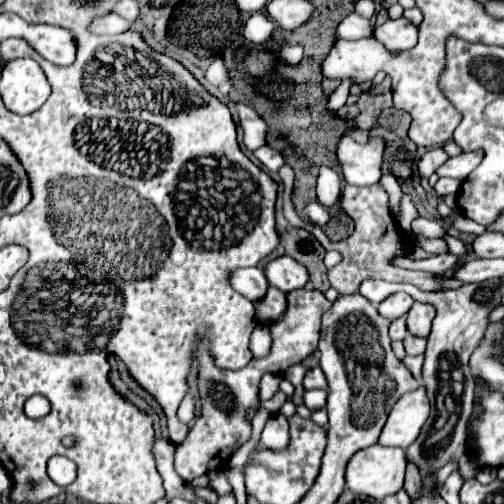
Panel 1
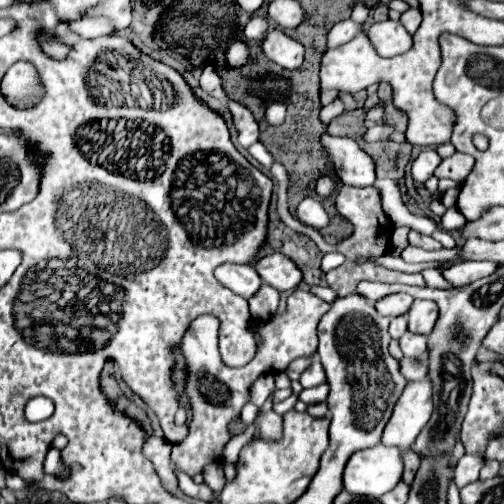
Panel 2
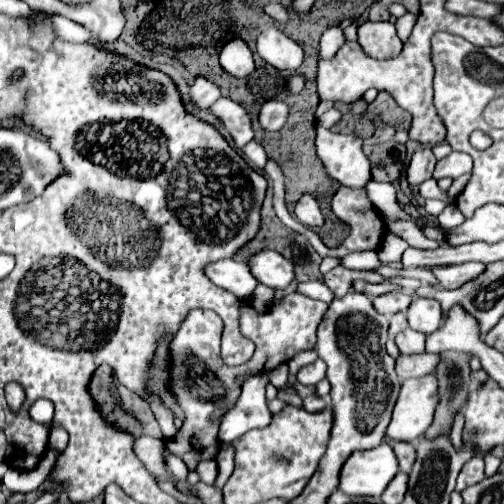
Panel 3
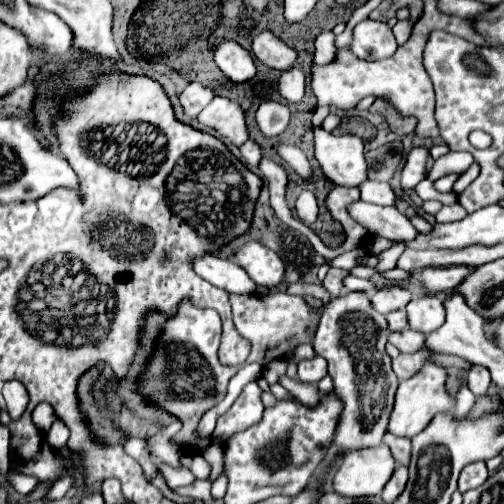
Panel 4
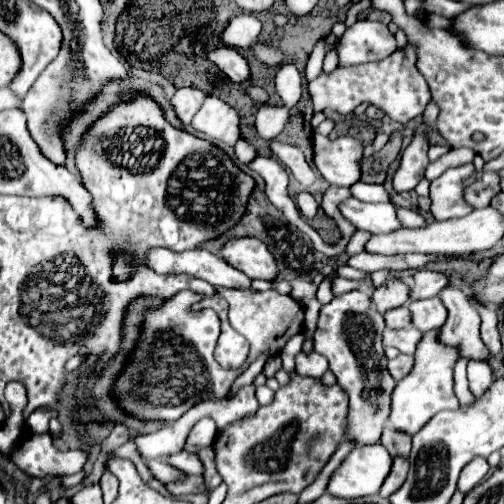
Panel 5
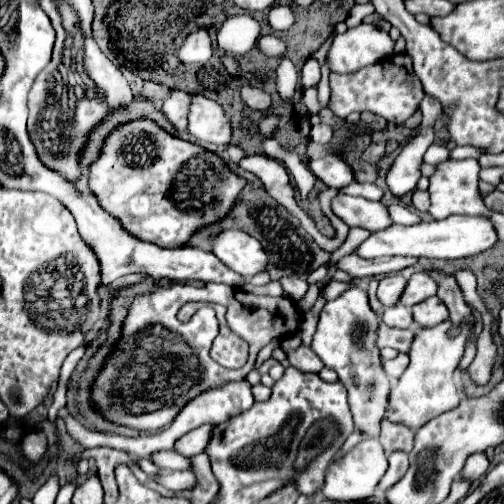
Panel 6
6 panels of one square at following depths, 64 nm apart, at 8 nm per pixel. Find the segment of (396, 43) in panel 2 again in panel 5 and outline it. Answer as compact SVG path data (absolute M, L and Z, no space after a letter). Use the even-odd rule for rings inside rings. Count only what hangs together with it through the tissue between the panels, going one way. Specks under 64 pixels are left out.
M360 20L338 38L338 66L350 68L358 64L378 62L390 56L394 50L396 40L390 34L388 26L380 22Z

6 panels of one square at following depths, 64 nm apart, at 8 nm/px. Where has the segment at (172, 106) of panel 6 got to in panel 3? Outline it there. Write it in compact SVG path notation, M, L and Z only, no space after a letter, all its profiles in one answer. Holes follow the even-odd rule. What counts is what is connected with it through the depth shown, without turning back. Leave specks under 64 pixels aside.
M196 78L194 84L190 86L190 102L196 110L204 110L212 106L220 96L220 90L216 84L212 84L206 78Z

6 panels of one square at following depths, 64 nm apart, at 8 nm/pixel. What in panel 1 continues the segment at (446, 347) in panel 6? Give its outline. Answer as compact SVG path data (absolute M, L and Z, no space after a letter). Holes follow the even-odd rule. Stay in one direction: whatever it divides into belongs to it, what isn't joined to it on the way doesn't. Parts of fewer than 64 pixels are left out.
M418 386L412 392L406 392L392 408L392 414L386 420L386 426L380 434L380 444L408 448L420 434L420 428L428 420L430 402L426 388Z

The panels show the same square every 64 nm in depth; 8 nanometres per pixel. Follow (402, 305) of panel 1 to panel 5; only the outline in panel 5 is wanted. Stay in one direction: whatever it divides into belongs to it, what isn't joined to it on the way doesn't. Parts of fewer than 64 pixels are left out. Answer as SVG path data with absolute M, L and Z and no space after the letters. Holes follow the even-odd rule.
M392 278L392 280L386 280L380 288L374 290L374 304L376 308L384 314L386 310L392 310L392 308L398 308L402 304L408 302L408 286L406 282L398 280L398 278Z

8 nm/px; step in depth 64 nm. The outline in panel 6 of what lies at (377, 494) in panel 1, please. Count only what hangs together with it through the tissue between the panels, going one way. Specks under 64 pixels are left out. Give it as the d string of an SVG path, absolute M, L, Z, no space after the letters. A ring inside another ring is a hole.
M366 438L358 446L354 446L350 452L334 458L328 466L324 486L322 486L322 496L328 500L338 500L338 502L352 502L352 500L364 500L372 496L376 484L386 472L386 454L378 442L378 438Z

